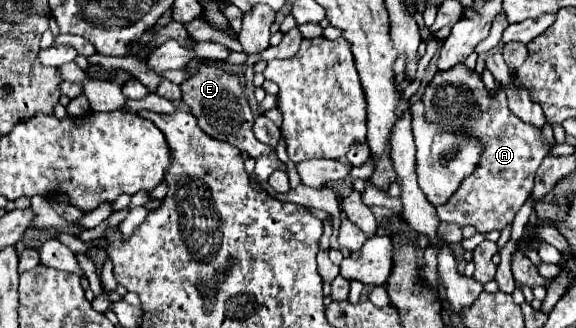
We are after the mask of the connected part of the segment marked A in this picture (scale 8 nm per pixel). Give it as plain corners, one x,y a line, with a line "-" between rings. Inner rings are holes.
464,64
450,70
438,70
426,86
422,104
426,122
448,132
464,132
482,144
482,156
474,172
462,180
446,204
436,208
440,222
458,226
470,224
478,232
502,230
526,202
528,192
534,188
536,170
548,154
548,144
542,132
524,124
510,112
504,90
498,88
494,96
488,96
482,76

